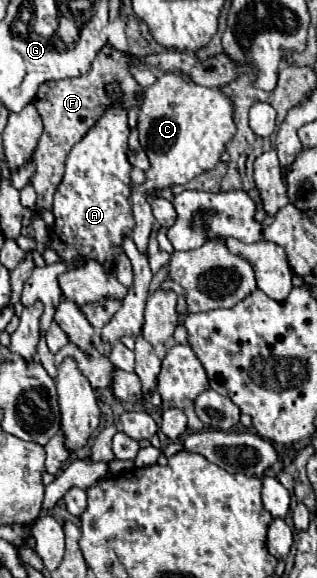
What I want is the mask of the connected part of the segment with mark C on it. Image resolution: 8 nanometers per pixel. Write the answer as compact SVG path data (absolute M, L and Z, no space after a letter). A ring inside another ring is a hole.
M158 73L156 83L144 91L138 113L138 131L140 145L150 159L150 169L146 171L144 183L136 185L132 191L132 215L136 223L132 241L140 253L146 253L154 223L148 195L154 189L186 185L196 175L218 165L220 155L236 133L234 103L222 89L202 87L184 73Z

